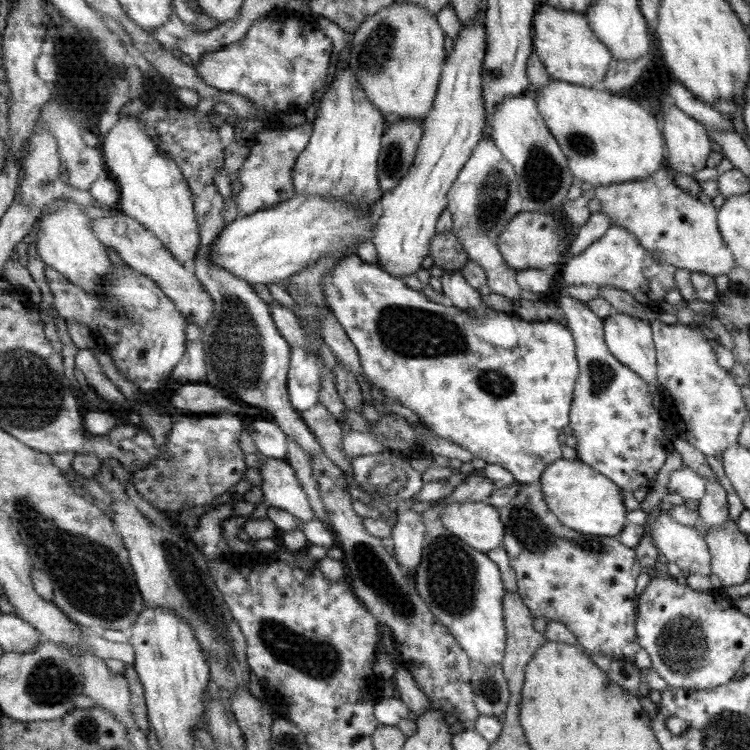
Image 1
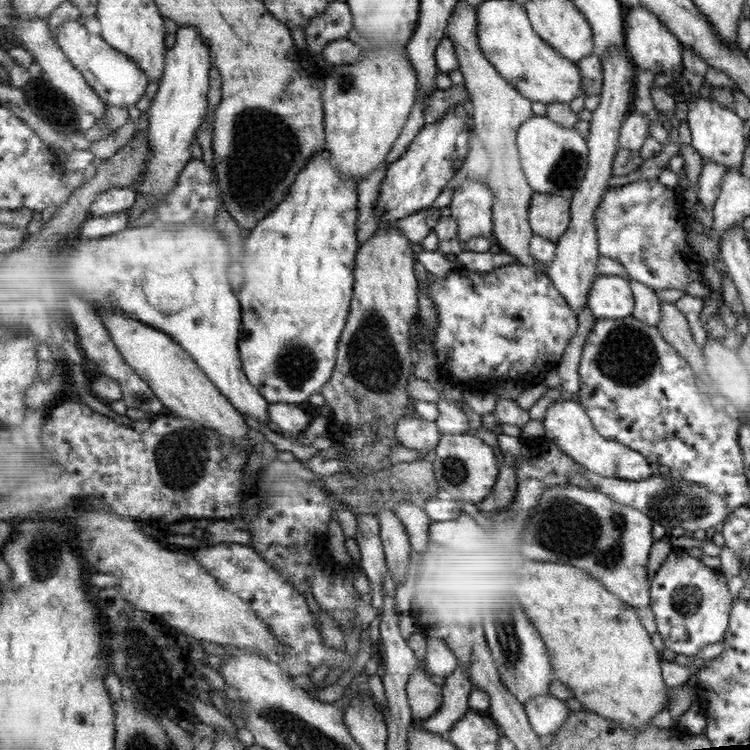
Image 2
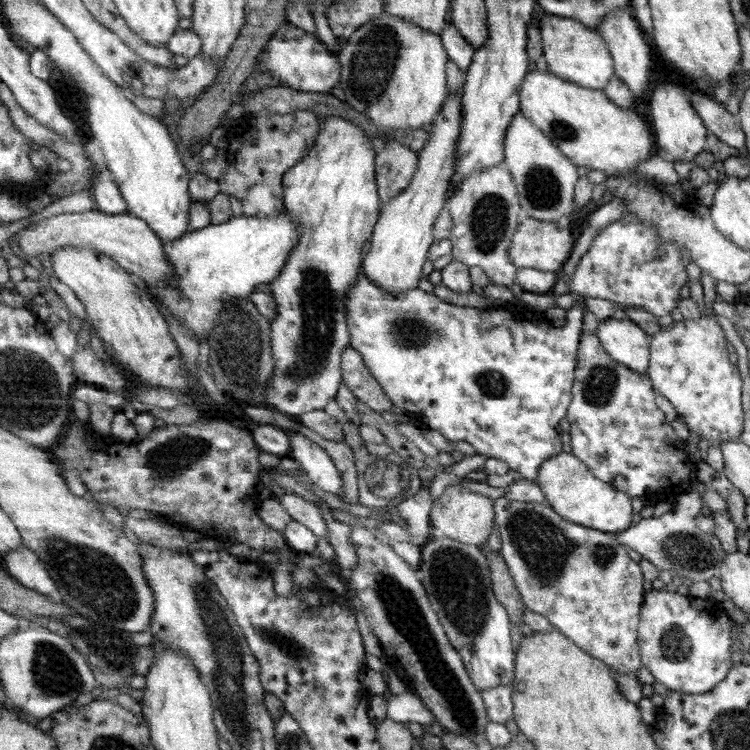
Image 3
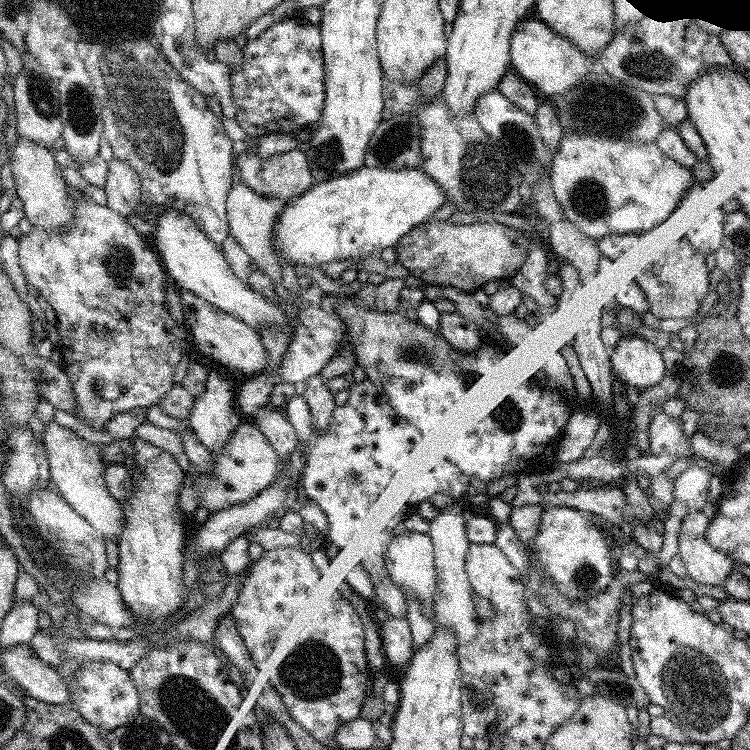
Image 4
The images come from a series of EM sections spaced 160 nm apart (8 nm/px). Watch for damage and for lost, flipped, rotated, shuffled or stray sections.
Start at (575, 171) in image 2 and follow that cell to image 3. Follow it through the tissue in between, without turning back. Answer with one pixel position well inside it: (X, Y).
(546, 179)

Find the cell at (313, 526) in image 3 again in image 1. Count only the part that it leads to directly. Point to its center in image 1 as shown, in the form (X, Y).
(281, 487)

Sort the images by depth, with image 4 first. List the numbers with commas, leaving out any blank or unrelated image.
4, 1, 3, 2

